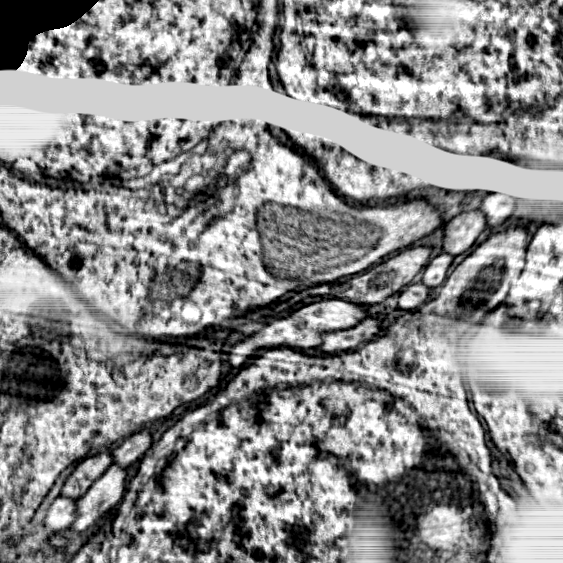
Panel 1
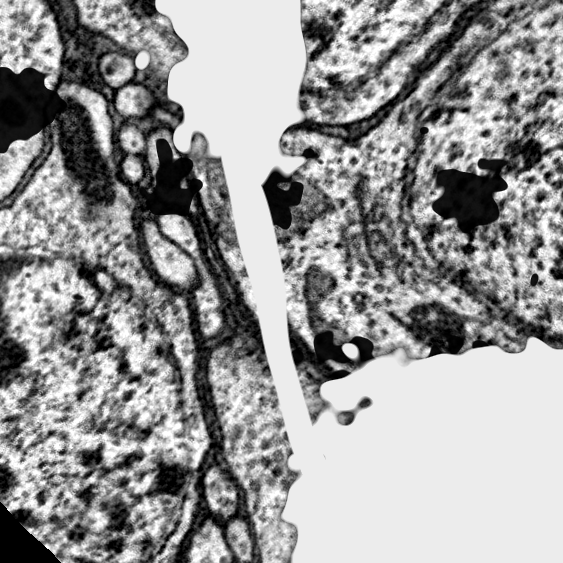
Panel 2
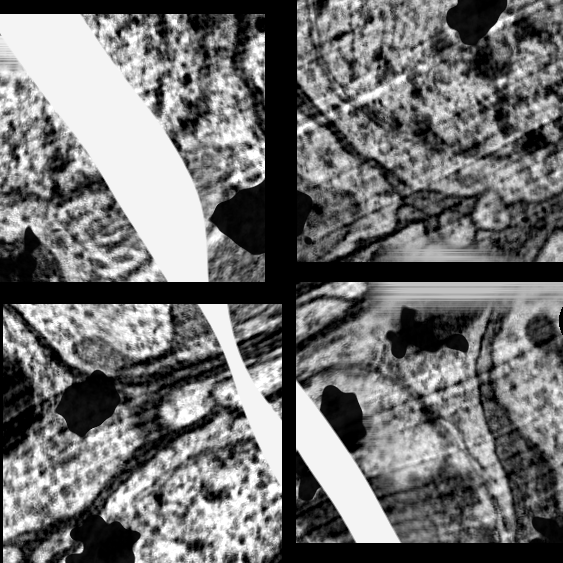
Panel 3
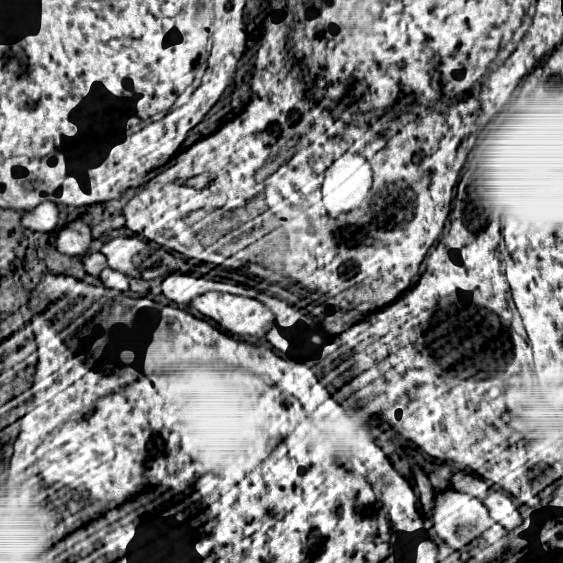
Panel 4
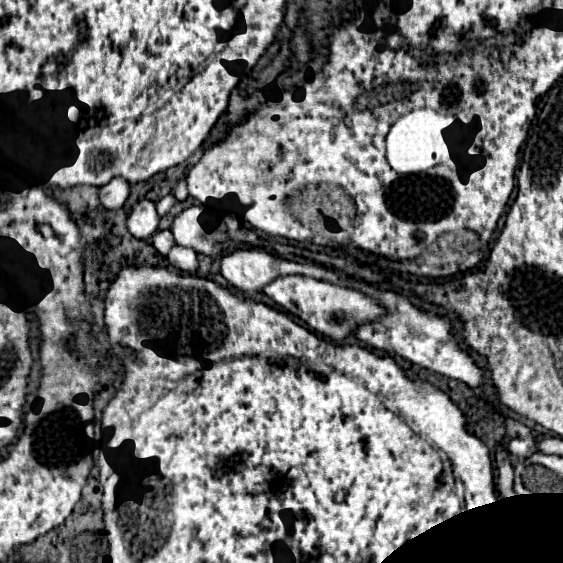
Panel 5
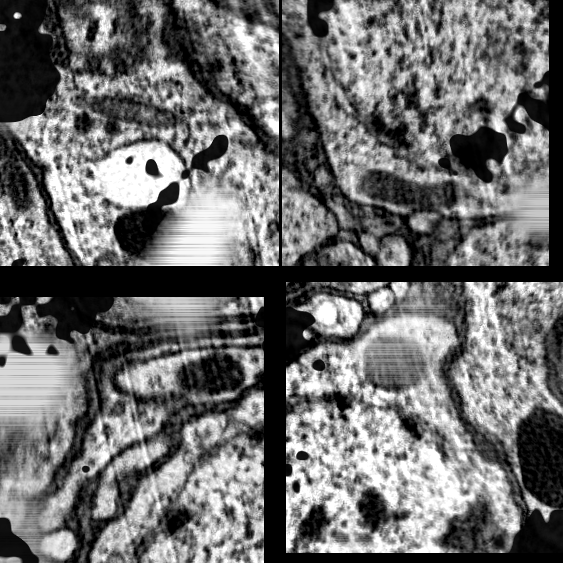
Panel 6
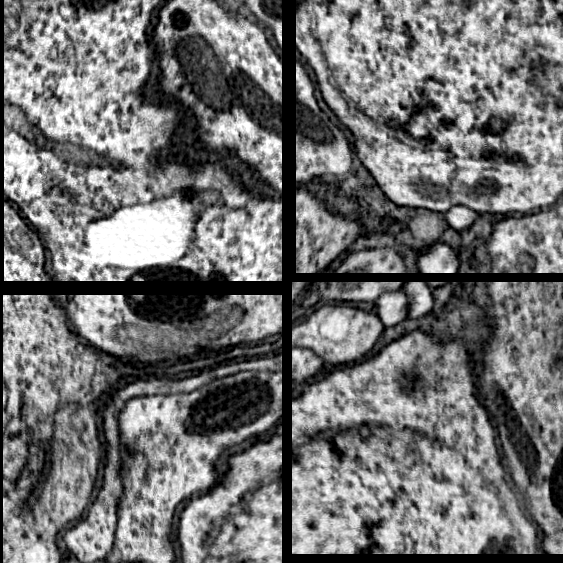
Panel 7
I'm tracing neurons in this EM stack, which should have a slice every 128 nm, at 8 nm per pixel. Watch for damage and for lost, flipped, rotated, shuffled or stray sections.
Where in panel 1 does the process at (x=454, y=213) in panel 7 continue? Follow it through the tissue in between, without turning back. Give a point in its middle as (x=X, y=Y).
(x=500, y=205)

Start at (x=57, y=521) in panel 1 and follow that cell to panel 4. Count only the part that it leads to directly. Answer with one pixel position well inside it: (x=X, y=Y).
(x=500, y=510)

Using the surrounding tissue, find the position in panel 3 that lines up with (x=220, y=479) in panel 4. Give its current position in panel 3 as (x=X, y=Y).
(x=239, y=543)

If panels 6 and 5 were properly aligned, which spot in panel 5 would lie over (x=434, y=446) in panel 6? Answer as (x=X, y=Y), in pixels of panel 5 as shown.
(x=167, y=411)

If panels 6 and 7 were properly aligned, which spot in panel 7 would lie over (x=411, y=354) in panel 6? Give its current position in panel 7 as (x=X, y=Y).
(x=446, y=366)

